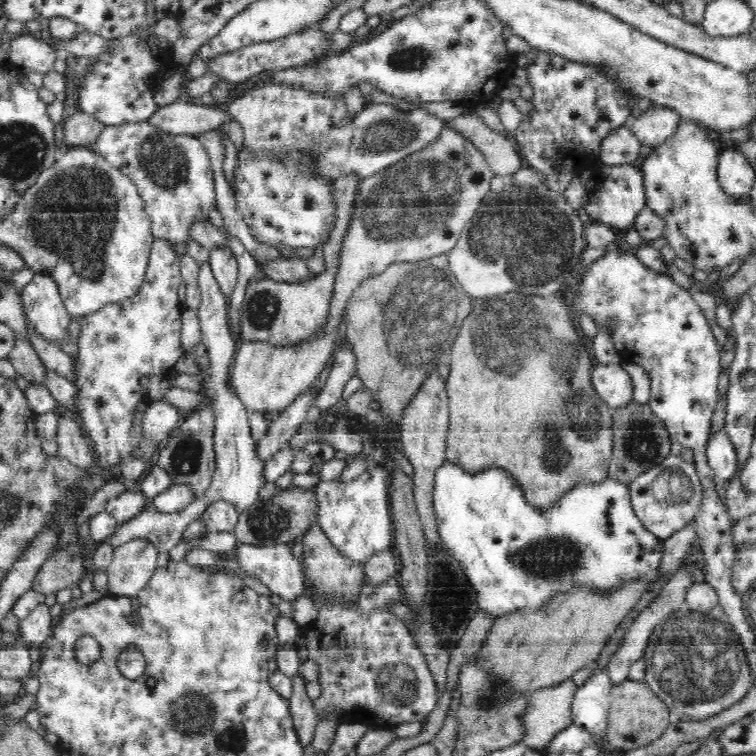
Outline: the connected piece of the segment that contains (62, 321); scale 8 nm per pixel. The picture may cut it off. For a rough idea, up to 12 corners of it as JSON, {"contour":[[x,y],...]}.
{"contour":[[36,273],[21,290],[31,328],[68,343],[73,318],[56,281]]}

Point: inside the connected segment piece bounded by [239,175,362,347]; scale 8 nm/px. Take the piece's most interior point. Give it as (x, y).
(280, 313)

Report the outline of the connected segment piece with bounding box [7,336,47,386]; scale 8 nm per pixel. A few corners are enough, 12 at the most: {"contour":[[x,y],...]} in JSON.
{"contour":[[16,336],[7,359],[29,384],[44,385],[47,368],[29,340]]}

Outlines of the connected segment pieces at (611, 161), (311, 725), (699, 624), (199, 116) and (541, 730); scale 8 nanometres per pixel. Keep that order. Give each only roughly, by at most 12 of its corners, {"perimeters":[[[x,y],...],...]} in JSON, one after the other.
{"perimeters":[[[629,126],[608,133],[599,145],[607,166],[633,164],[640,141]],[[292,677],[289,708],[301,748],[317,725],[305,678]],[[686,601],[656,624],[643,682],[706,721],[748,696],[727,618]],[[187,99],[161,106],[153,129],[197,138],[226,125],[219,105]],[[570,679],[532,692],[518,744],[545,750],[573,723]]]}

